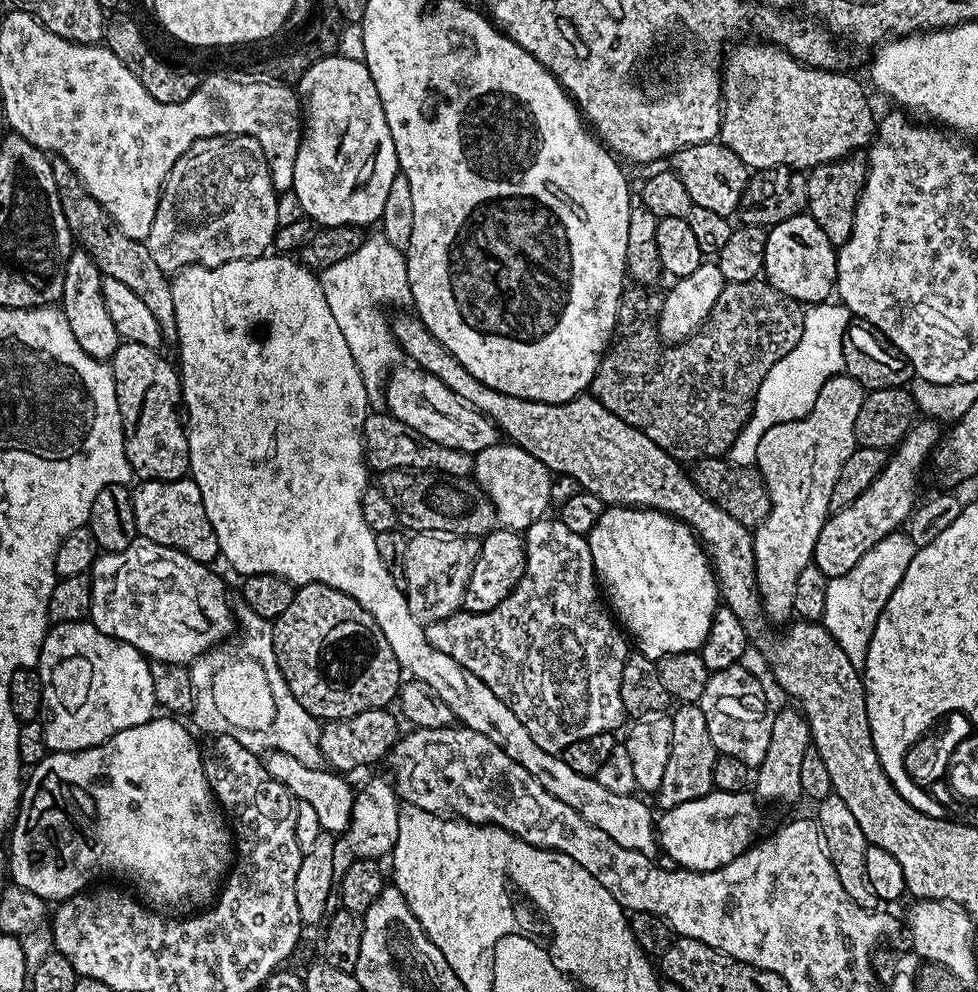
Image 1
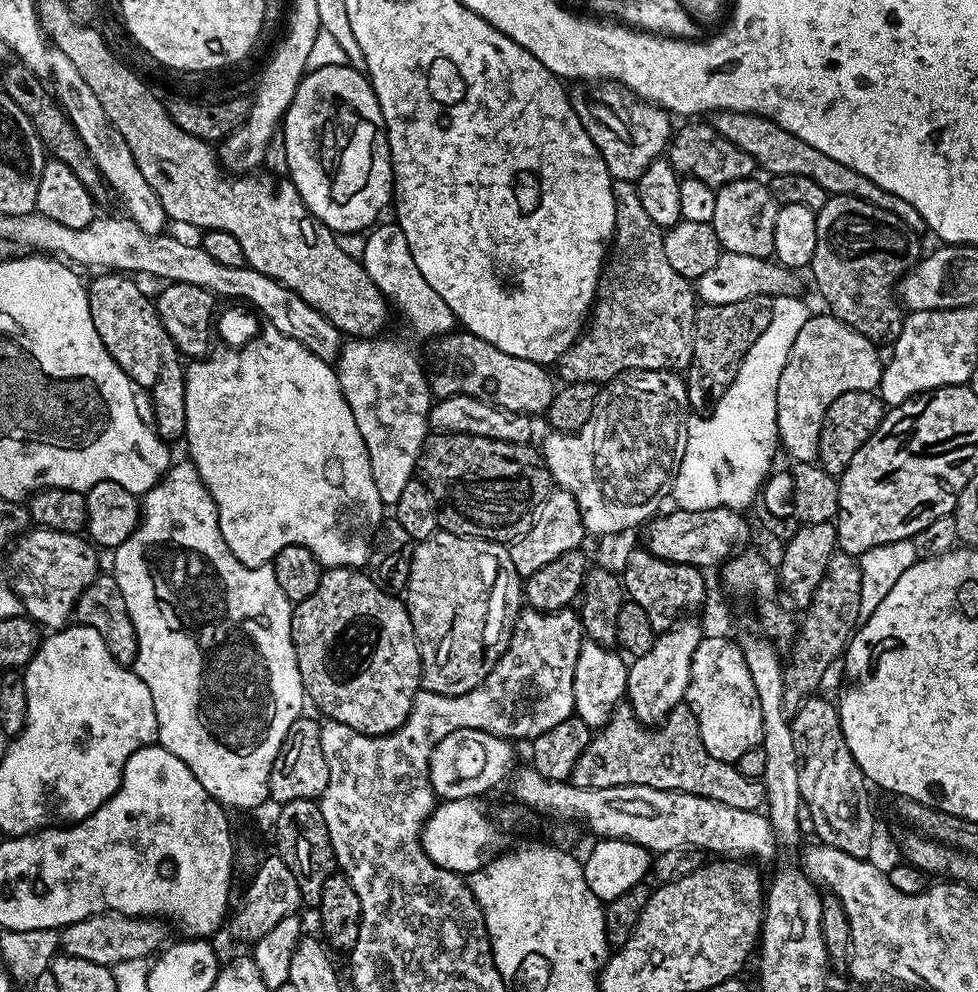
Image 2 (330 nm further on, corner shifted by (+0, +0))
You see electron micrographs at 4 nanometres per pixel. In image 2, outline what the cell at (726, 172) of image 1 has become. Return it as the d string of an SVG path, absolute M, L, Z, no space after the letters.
M756 178L730 182L720 187L716 194L716 201L714 202L714 218L711 225L721 249L725 253L733 252L738 255L771 257L774 253L774 222L776 221L777 207L776 199L773 198L767 183L761 182L759 184Z

